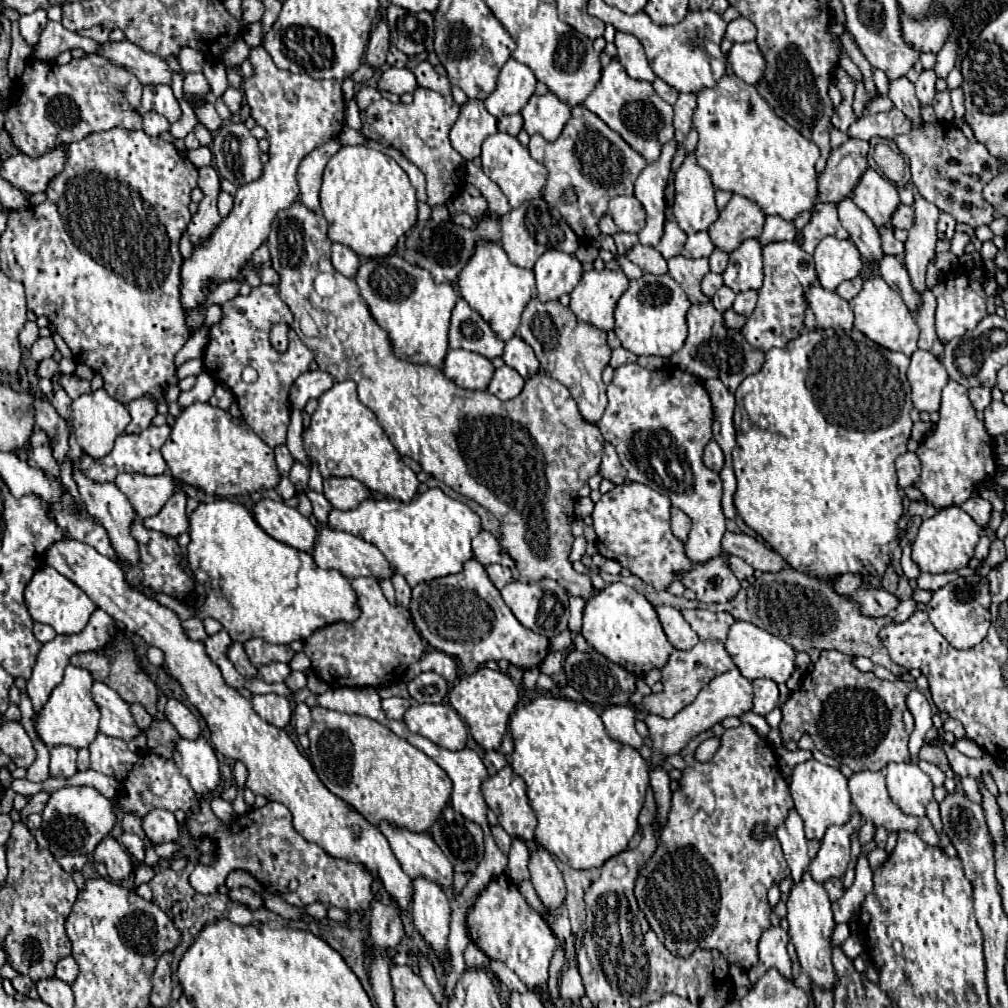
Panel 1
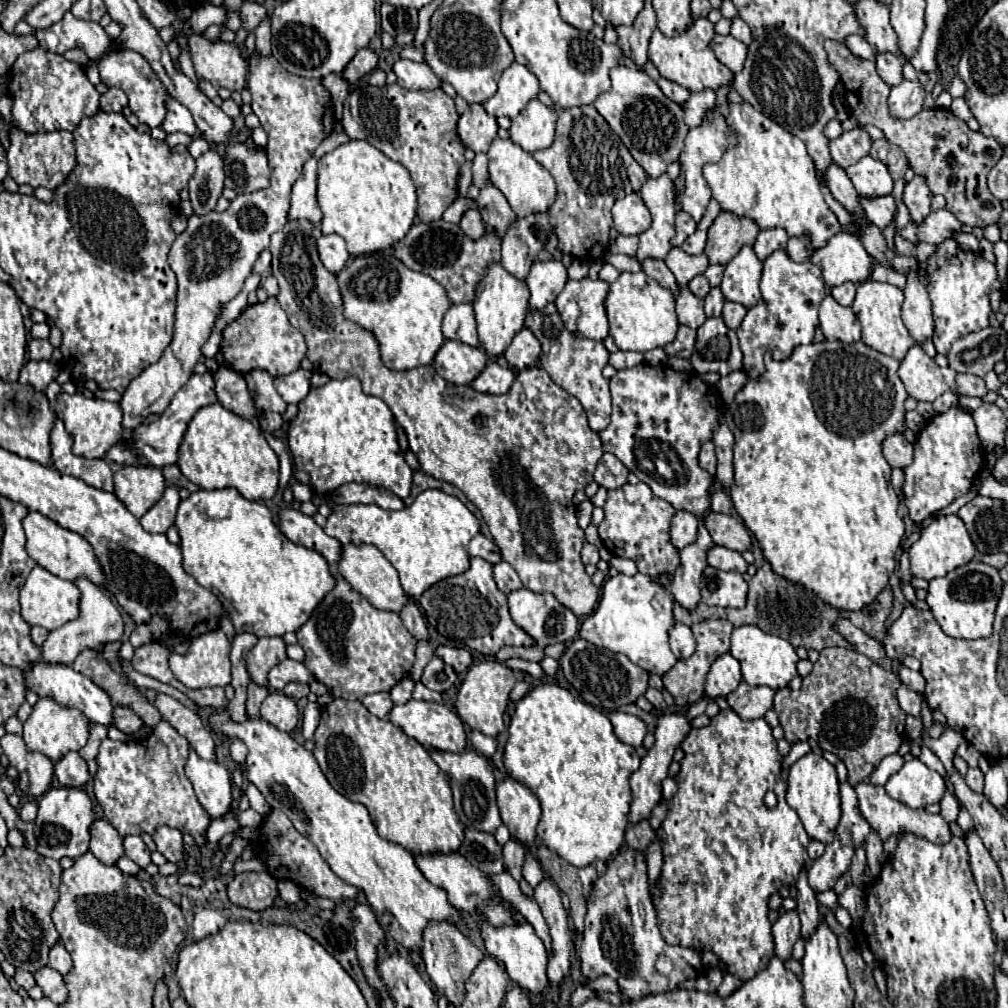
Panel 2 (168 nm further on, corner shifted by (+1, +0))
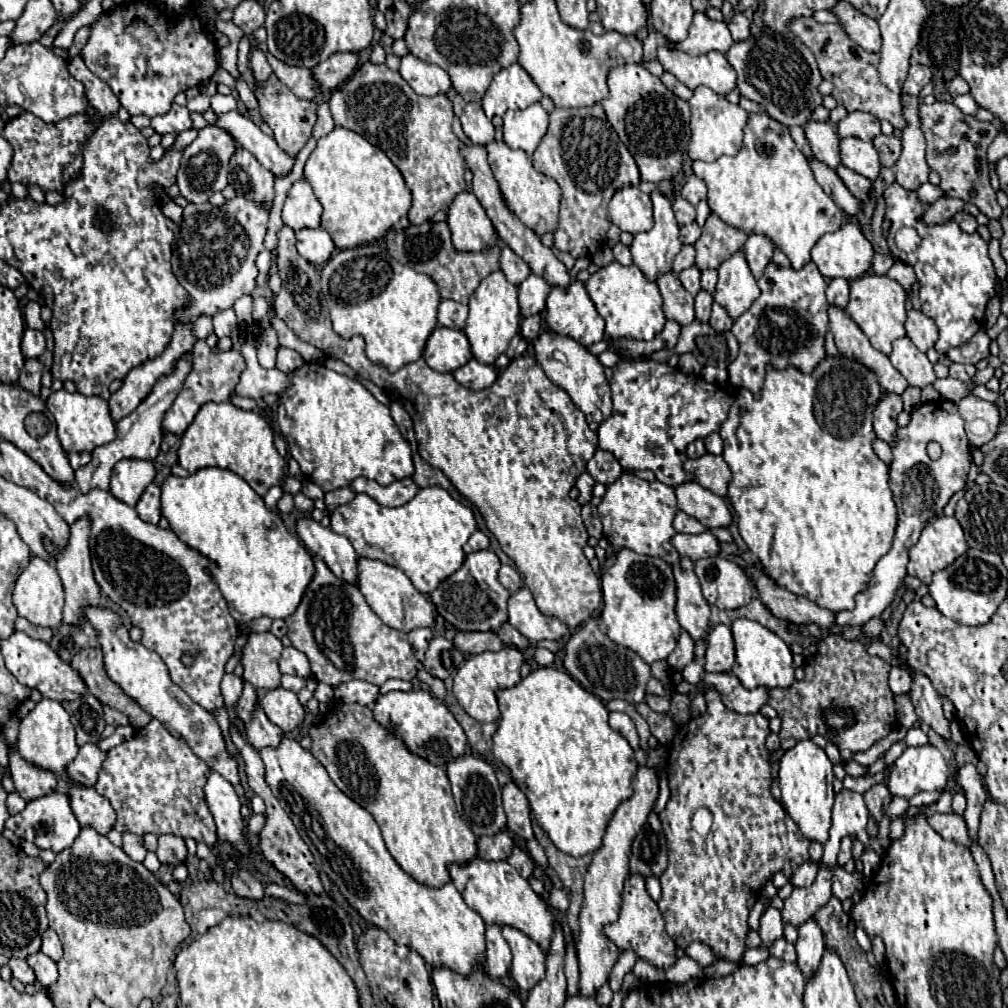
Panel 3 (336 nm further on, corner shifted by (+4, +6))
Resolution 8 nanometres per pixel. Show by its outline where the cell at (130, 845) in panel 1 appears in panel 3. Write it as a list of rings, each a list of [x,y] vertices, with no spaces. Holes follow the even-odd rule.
[[[125,832],[123,834],[123,852],[135,860],[135,862],[143,862],[147,850],[143,846],[143,840],[137,836],[137,834],[131,834],[131,832]]]

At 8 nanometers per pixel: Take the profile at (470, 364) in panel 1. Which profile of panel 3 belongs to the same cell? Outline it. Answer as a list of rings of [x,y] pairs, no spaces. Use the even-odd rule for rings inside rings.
[[[439,326],[429,336],[423,358],[427,366],[437,372],[455,372],[457,368],[465,366],[473,358],[473,354],[463,330]]]

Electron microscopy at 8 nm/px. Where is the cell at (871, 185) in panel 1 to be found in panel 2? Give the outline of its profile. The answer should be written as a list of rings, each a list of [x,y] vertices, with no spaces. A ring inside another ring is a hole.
[[[872,156],[860,158],[854,166],[848,166],[846,172],[860,196],[874,198],[892,192],[892,178],[886,164],[874,160]]]

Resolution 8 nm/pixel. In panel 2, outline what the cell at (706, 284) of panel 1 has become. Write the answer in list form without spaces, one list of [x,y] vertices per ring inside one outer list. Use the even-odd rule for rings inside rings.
[[[700,274],[700,276],[696,276],[696,278],[690,280],[690,292],[694,296],[698,296],[698,298],[704,298],[710,292],[710,284],[708,284],[708,280],[706,280],[704,274]]]

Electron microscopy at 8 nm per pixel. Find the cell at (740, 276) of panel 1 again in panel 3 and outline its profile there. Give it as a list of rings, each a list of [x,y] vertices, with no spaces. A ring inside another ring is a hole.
[[[739,250],[719,266],[719,282],[715,302],[719,302],[729,316],[739,318],[759,298],[759,286],[749,270],[745,252]]]

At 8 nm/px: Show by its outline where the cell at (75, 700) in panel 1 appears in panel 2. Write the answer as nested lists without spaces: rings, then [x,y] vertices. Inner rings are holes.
[[[40,698],[24,722],[24,742],[30,752],[40,752],[52,762],[58,762],[62,754],[70,750],[80,750],[88,740],[88,718],[78,708],[58,706],[52,698]]]

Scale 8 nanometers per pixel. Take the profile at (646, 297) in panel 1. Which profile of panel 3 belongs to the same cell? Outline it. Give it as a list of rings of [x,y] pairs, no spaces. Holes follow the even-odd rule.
[[[613,262],[603,266],[585,282],[587,294],[591,296],[597,312],[605,320],[605,334],[611,340],[653,340],[665,326],[667,318],[663,314],[663,298],[653,280],[649,280],[635,264],[623,266]]]

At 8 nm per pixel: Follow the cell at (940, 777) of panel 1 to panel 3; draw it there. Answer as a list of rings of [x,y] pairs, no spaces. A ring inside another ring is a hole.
[[[911,728],[907,732],[907,736],[905,736],[905,744],[907,746],[927,746],[929,738],[927,738],[927,734],[921,728]]]

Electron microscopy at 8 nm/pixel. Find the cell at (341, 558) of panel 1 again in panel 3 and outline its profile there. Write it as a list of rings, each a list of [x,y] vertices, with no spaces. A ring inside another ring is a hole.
[[[359,558],[357,560],[357,586],[359,586],[361,594],[365,596],[367,604],[371,606],[371,610],[387,626],[403,630],[403,632],[409,632],[419,626],[433,626],[431,600],[425,594],[421,594],[419,590],[415,590],[411,580],[397,566],[391,566],[381,560],[373,560],[373,558]]]

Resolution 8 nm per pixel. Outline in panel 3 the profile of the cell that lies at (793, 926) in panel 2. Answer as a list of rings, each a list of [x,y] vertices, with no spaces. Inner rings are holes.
[[[821,868],[813,886],[793,888],[793,894],[785,900],[785,906],[781,910],[781,916],[783,916],[785,924],[801,926],[823,904],[827,904],[827,900],[831,898],[831,874],[833,874],[833,870]]]

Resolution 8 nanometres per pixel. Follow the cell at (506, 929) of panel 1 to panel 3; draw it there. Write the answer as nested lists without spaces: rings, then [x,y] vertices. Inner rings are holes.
[[[503,926],[503,938],[509,942],[513,952],[511,976],[523,990],[533,990],[533,986],[545,976],[545,952],[537,942],[517,928]]]

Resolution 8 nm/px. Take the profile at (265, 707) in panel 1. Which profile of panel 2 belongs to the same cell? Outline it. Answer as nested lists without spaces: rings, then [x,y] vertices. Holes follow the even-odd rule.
[[[270,692],[262,702],[262,718],[282,732],[292,732],[298,724],[300,712],[292,698],[282,692]]]

